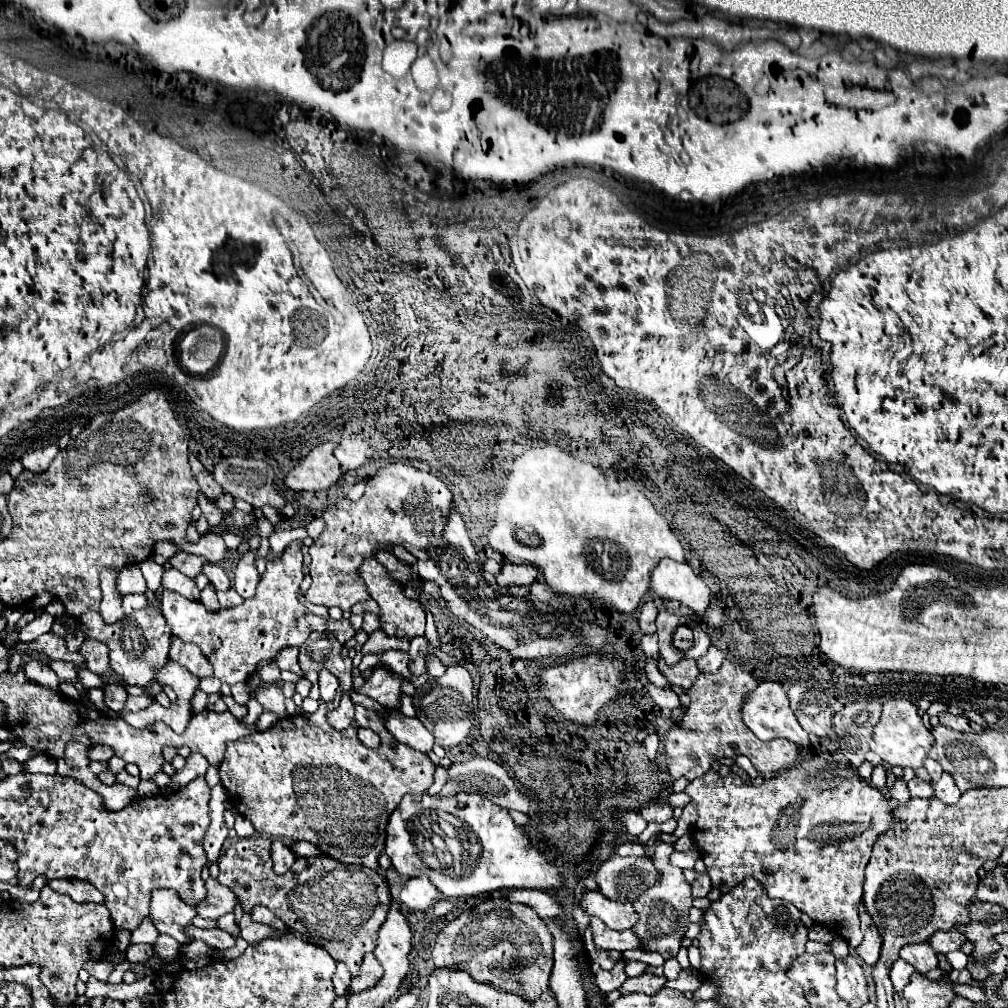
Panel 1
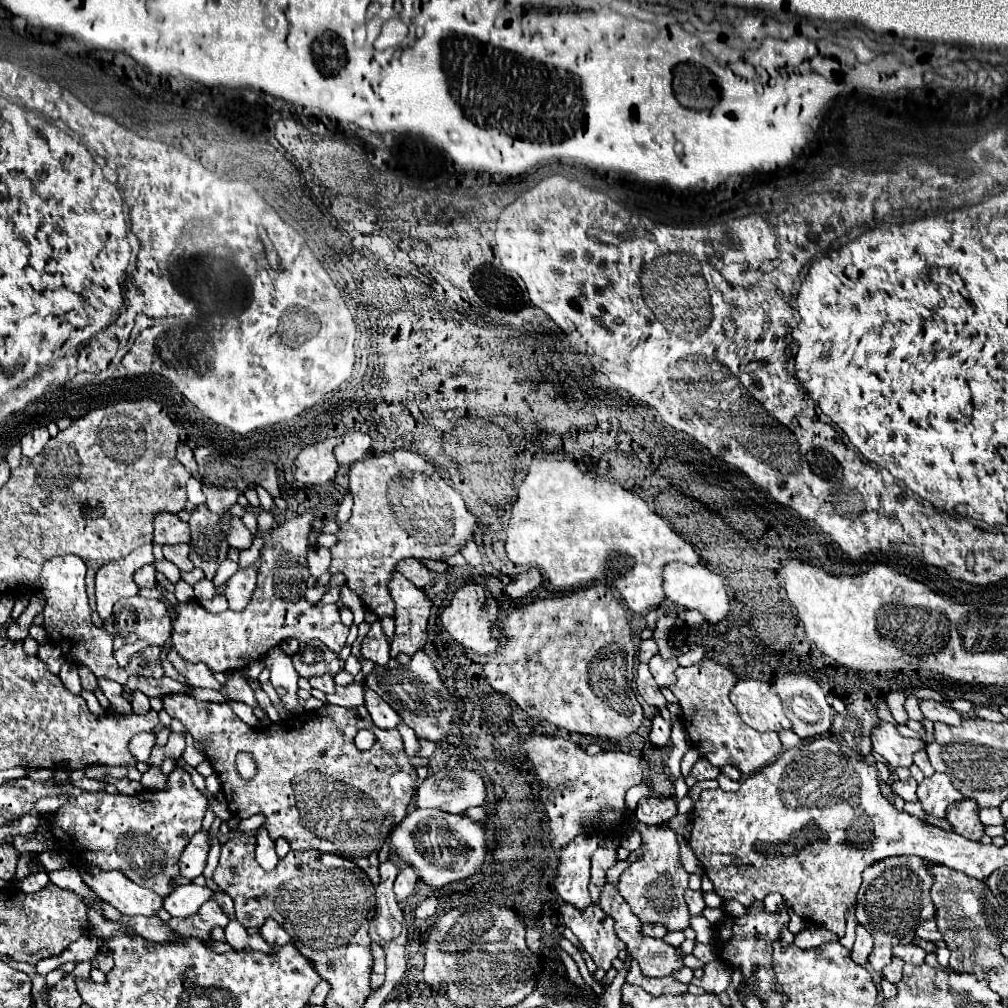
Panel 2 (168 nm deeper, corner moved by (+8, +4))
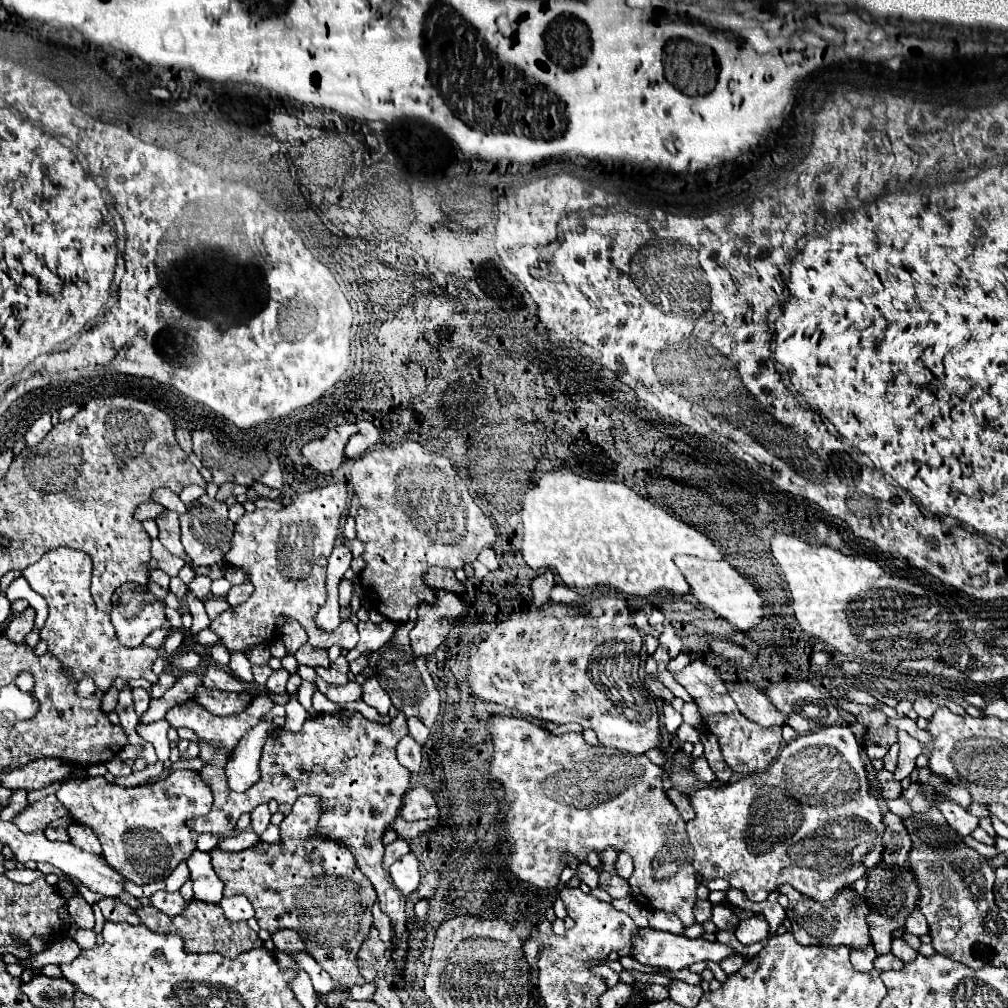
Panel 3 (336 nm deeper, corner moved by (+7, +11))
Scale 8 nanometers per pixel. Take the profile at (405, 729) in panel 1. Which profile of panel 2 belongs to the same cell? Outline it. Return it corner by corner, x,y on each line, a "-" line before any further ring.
372,689
366,691
364,705
366,705
374,725
380,727
380,729
396,729
402,723
400,715
380,695
376,695

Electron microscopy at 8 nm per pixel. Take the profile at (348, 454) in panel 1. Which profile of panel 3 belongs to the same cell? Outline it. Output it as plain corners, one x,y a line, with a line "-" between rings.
363,420
363,422
359,422
357,426
359,426
359,432
349,438
347,448
345,448
347,458
359,458
359,456
363,456
363,454
365,454
369,448
373,448
373,446
377,444
377,440
379,440
379,430
375,428
375,424

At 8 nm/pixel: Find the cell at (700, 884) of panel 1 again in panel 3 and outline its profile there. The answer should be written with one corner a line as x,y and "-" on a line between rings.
697,900
695,910
693,910
693,912
695,912
695,920
697,920
699,924
711,920
711,908
713,908
713,904
711,904
709,900

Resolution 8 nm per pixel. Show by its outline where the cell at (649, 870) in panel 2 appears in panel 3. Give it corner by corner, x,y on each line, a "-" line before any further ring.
495,714
489,718
489,740
493,742
493,748
495,748
495,754
493,754
493,760
489,764
489,780
493,786
499,786
503,792
505,792
505,810
503,810
503,816
505,816
505,842
507,842
507,868
523,882
535,886
535,888
557,888
559,886
559,876
561,876
561,870
565,868
565,862
561,860
563,852
571,852
571,856
577,856
577,860
585,862
587,860
587,854
593,850
597,854
608,846
613,846
617,852
627,852
631,858
633,858
633,864
635,864
635,870
633,870
633,876
629,878
629,886
631,886
631,896
647,906
647,908
655,908
655,910
665,910
665,912
675,912
681,922
685,926
693,926
695,924
695,918
693,918
693,906
697,902
697,880
695,880
695,870
693,870
693,846
689,844
689,838
687,838
687,832
685,832
685,822
681,820
681,814
677,812
677,808
673,806
673,802
667,798
665,790
663,790
663,770
659,766
655,766
647,756
637,756
637,754
631,754
631,752
621,752
617,748
607,748
603,744
599,746
591,746
583,740
581,734
577,732
567,732
563,736
553,736
549,734
547,730
543,730
541,726
537,726
535,722
529,722
527,718
513,718
513,716
501,716
501,714

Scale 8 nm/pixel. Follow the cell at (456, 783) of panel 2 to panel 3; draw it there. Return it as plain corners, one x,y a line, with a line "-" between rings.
415,788
405,792
397,814
407,822
435,818
439,814
439,804
435,802
433,794
427,788

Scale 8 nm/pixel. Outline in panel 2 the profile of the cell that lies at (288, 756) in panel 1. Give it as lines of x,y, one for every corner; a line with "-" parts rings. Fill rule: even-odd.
172,695
164,699
164,707
172,717
178,717
180,723
194,735
198,741
212,739
208,743
208,761
220,779
220,789
226,797
226,805
232,815
246,819
250,815
264,815
264,827
272,839
286,837
292,849
316,849
324,853
338,853
346,859
352,859
360,869
366,871
370,881
378,885
378,851
384,845
390,829
400,823
408,813
408,805
418,787
416,767
410,763
404,753
402,737
396,729
382,731
378,729
366,707
338,707
326,705
318,711
304,711
302,715
292,715
278,723
266,727
248,727
240,721
226,703
208,703
198,701
188,695
-
358,729
370,729
376,735
376,743
370,751
358,751
354,745
354,735
-
250,753
256,763
256,775
252,779
242,779
236,769
236,755

